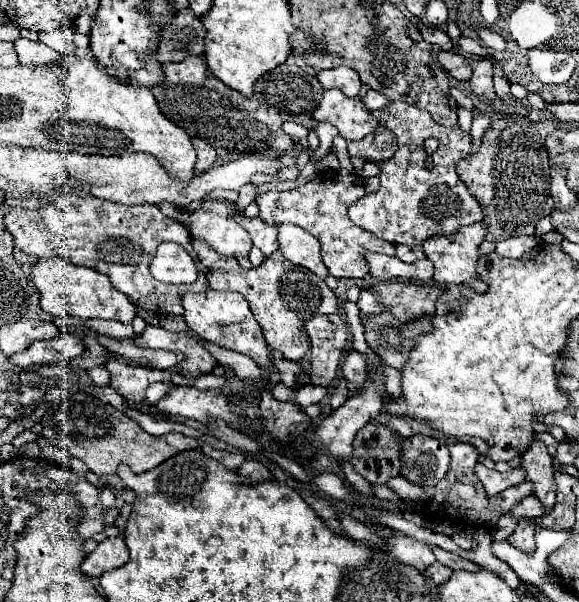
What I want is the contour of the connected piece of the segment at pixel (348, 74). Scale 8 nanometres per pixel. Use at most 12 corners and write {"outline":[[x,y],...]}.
{"outline":[[348,67],[326,69],[316,77],[324,89],[338,87],[356,97],[360,77]]}

